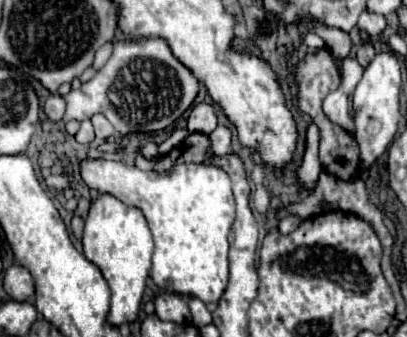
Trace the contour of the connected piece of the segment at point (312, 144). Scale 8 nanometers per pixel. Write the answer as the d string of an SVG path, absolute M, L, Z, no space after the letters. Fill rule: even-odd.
M310 124L308 126L308 132L306 132L306 154L304 154L304 160L302 160L302 166L298 170L298 176L300 176L300 182L304 182L306 186L314 188L316 182L318 182L318 174L322 170L322 164L320 164L320 158L318 158L318 146L320 146L320 130L316 124Z

